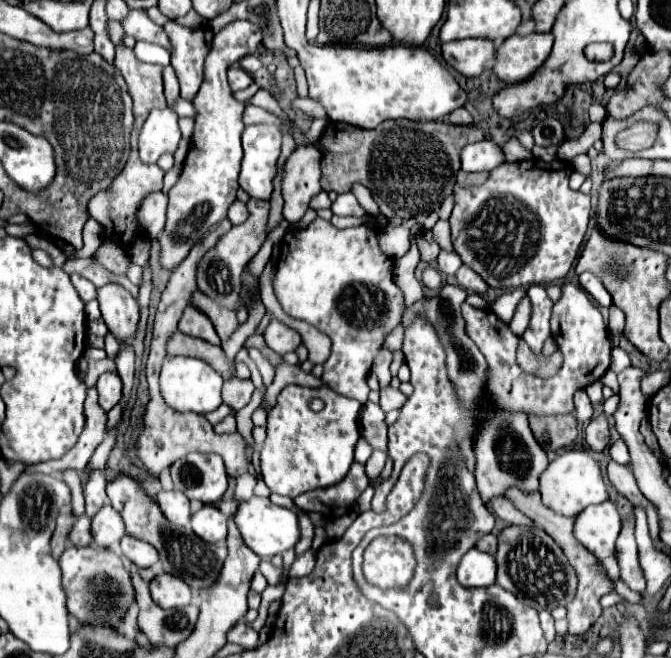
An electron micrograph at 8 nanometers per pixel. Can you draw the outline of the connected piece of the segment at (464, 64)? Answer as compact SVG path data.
M460 39L442 45L444 61L464 77L478 77L494 53L496 47L490 39Z

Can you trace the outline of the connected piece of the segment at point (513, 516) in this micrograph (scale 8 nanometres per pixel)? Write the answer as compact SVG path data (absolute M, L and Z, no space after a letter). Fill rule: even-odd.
M494 499L492 501L492 511L502 519L506 521L508 525L532 525L534 527L534 521L530 517L526 517L522 511L518 511L510 499Z

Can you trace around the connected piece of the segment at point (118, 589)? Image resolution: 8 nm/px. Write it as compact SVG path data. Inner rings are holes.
M68 547L58 563L62 569L62 587L66 593L68 611L80 623L118 627L118 621L134 603L134 587L120 555L102 547Z

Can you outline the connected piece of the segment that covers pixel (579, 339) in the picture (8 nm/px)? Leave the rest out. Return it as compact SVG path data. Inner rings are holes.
M570 283L566 285L562 285L562 297L554 303L550 319L551 332L558 347L564 347L564 365L550 379L540 379L524 373L516 363L518 337L510 331L510 327L504 321L500 321L490 309L476 309L464 301L462 317L466 321L466 333L470 339L474 339L474 343L478 345L480 353L486 357L488 363L484 401L492 401L496 409L526 415L572 413L574 393L582 387L588 387L606 373L610 365L612 343L610 335L606 335L604 317L582 287Z

